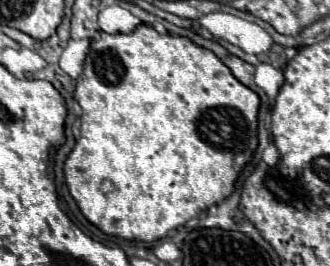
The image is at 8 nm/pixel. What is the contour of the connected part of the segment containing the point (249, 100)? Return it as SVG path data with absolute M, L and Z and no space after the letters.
M143 23L131 33L115 33L115 35L99 33L99 39L91 41L83 77L77 81L77 87L75 87L75 99L83 109L81 135L73 147L73 151L67 155L67 161L63 167L65 181L67 181L71 197L79 205L81 213L103 233L115 235L121 239L153 243L157 239L163 239L169 231L185 225L189 219L199 217L211 205L219 205L235 191L235 181L237 181L239 173L251 161L251 157L257 149L257 111L259 111L257 93L251 91L249 87L245 87L243 83L239 83L233 77L233 73L229 71L229 67L225 63L221 63L221 59L215 57L215 53L211 53L209 49L195 45L187 37L169 35L169 33L161 35L153 27L143 25Z

